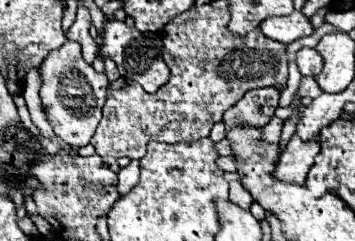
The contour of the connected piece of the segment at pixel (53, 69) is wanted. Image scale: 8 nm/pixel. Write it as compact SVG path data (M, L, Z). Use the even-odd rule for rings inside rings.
M66 40L58 50L52 50L46 56L46 62L42 62L40 66L40 74L42 74L40 98L42 98L42 106L46 108L48 122L66 144L76 148L86 146L90 142L100 122L102 104L108 88L106 74L94 72L94 68L84 62L80 48L82 46L78 46L78 42Z

